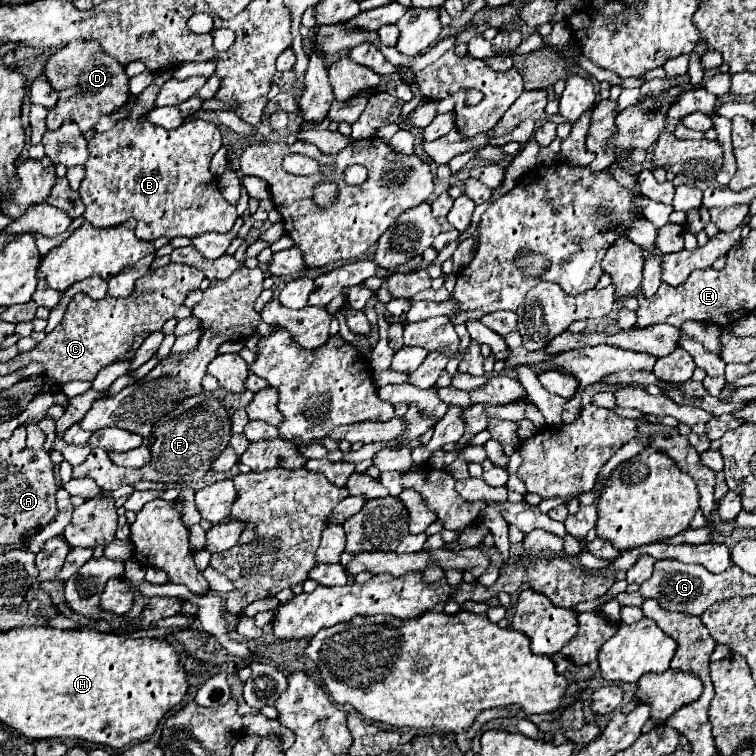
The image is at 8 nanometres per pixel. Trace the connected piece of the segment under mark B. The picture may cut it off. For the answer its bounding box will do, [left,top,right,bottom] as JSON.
[79,118,237,240]

